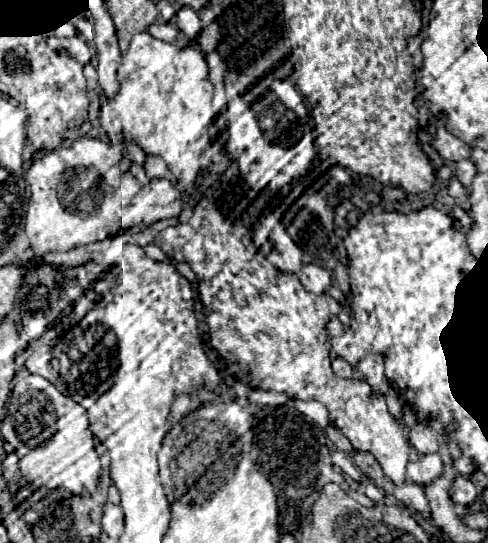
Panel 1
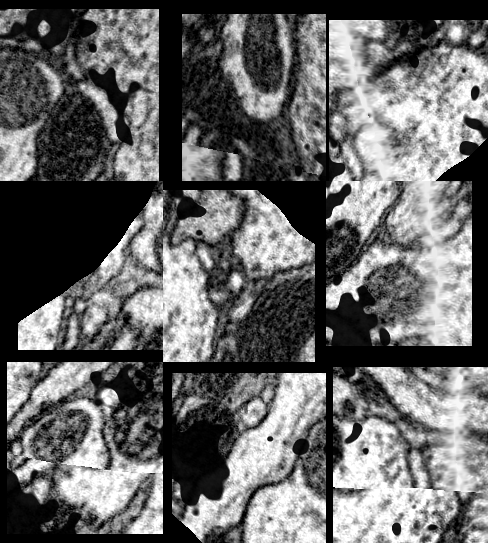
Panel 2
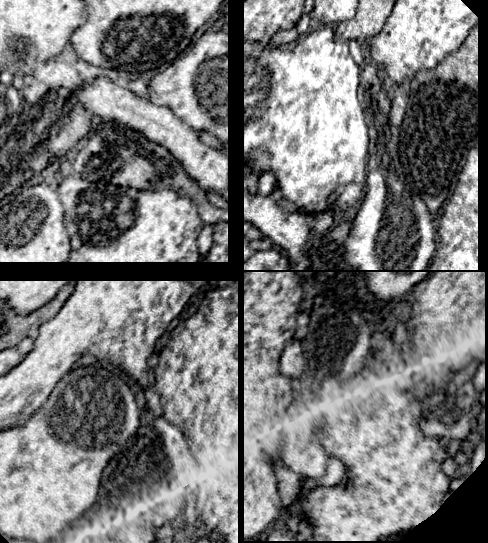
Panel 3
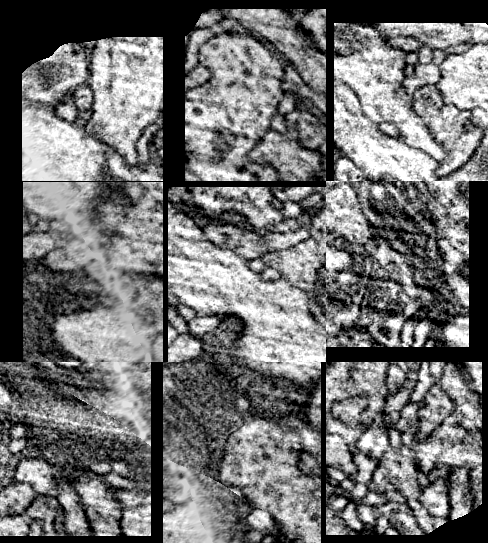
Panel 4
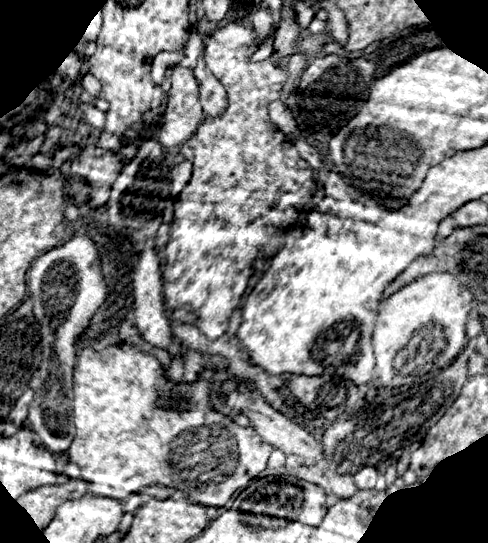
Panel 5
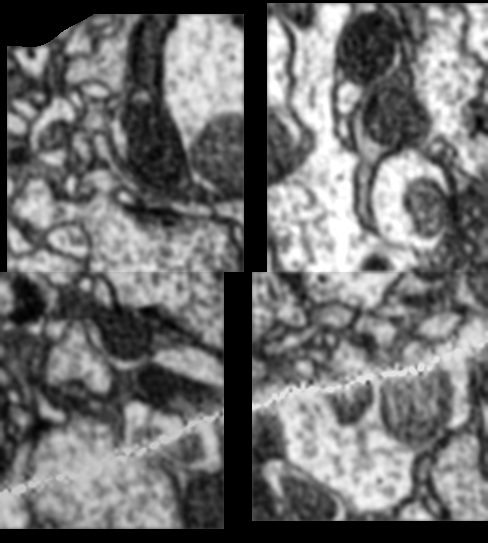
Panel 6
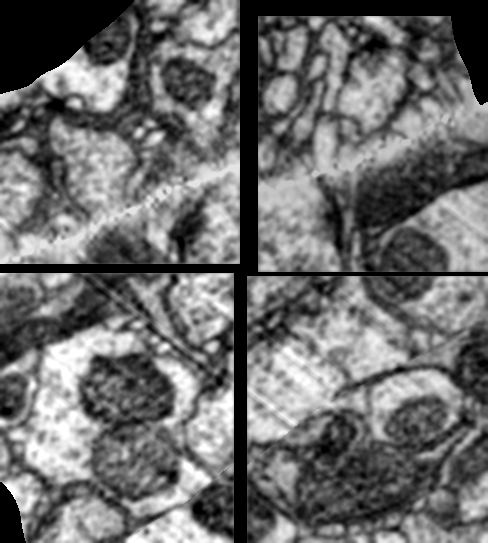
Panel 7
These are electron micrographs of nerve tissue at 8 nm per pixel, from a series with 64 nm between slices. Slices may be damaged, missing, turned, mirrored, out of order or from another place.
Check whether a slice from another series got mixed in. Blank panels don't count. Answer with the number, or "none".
4

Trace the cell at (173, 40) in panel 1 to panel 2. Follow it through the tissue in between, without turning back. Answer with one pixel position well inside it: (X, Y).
(206, 257)

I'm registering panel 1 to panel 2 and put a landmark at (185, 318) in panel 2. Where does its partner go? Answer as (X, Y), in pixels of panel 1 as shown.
(176, 82)

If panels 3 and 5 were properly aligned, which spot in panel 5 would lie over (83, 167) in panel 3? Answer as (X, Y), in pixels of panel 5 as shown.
(347, 398)

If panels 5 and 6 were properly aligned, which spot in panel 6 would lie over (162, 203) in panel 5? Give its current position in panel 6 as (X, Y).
(142, 318)

